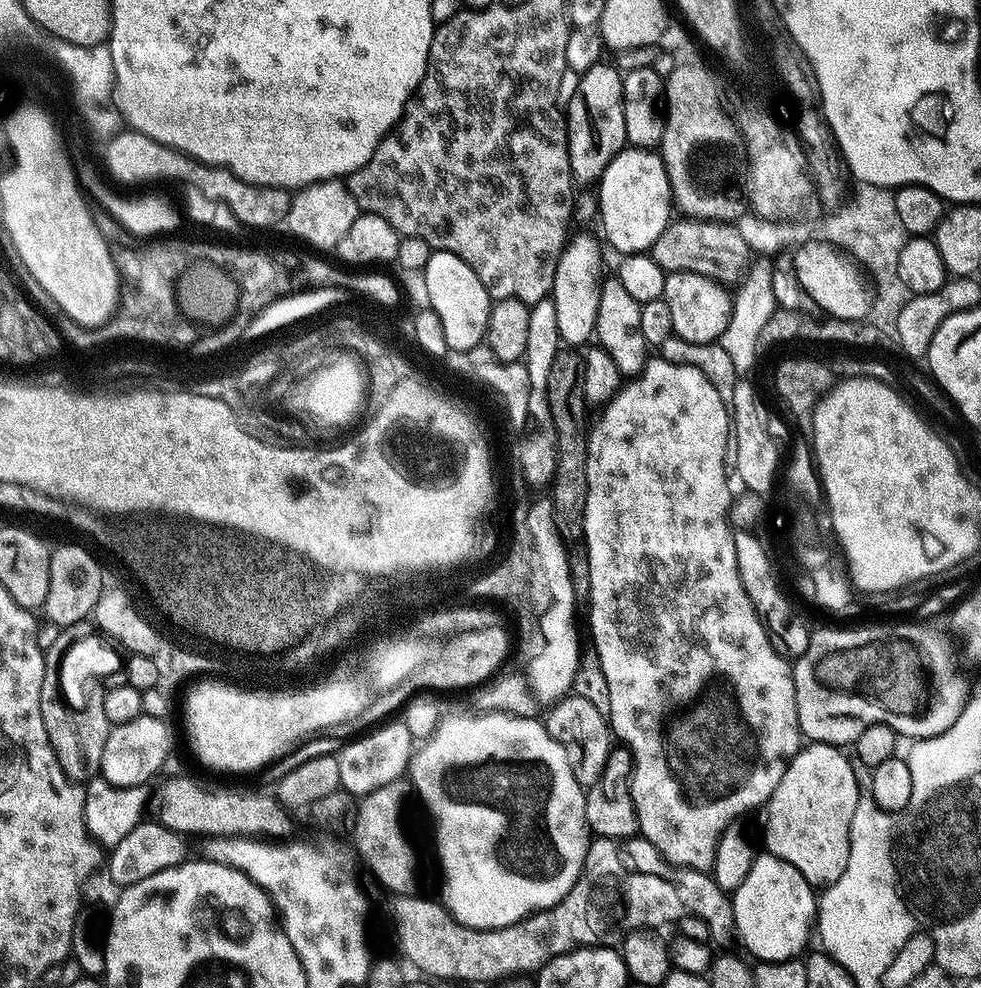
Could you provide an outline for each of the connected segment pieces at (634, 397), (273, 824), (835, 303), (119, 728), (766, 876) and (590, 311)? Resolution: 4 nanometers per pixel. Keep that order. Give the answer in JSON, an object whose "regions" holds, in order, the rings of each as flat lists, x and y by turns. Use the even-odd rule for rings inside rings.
{"regions":[[[652,358,644,365,639,376,629,379,614,399,603,405,601,412,604,413,600,421,593,428,591,425,588,432,588,493,582,544,588,547,588,628,592,631,596,656,600,659,600,672,608,687,606,715,615,739,623,742,632,754,630,783,639,835,649,840,667,863,675,864,677,868,708,872,715,866,719,839,728,824,739,821,743,812,751,808,759,809,767,805,770,794,774,794,778,782,782,782,782,774,788,769,788,763,802,747,792,677,793,665,774,650,763,622,758,618,750,598,746,598,746,590,738,574,738,554,734,554,736,538,730,523,730,512,727,511,728,507,733,507,734,501,732,488,728,485,730,473,724,465,726,446,730,443,730,408,725,393,694,366]],[[188,774,165,779,160,788,158,820,170,830,185,837,251,836,253,838,286,838,292,833,293,817,272,794,235,792,232,788,203,788]],[[808,241,791,253,792,268,800,288,821,308,825,317,833,320,869,319,873,305,873,289,863,268,846,252,834,245,820,241]],[[142,714,128,723,113,725,98,752,100,776,116,787,141,786,149,783,149,779,161,771,165,758,172,752,172,740,166,724,161,718]],[[760,854,755,857,750,866,749,873,746,874,742,880,742,884,731,893,732,909,734,910,734,918,736,919,736,936,738,940,744,943,744,948,749,952,749,957,757,956,755,959,760,962,767,962,769,960,794,960,801,954,800,951,808,944,808,939,813,939,814,925,818,920,818,896,814,891,813,885,806,882,806,878,802,878,802,874,798,874,798,870,794,870,794,866,790,866,790,862,786,862,777,856,769,856,767,854]],[[573,235,565,244,558,258,558,270,554,274,554,286,550,299,558,318,558,334,568,346,587,345,593,339,598,322,598,298,604,272,604,252,601,241,592,236],[600,244,601,248,600,249],[601,275,601,276,600,276]]]}

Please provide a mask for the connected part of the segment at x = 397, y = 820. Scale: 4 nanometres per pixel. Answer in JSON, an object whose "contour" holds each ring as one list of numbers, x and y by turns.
{"contour":[[407,779,395,780,374,790,369,796,363,797,362,803,357,807,354,815,356,829,353,830,352,836,356,839,356,848,364,855,373,874,392,891,392,894,411,893,413,891,412,883,416,880,416,852,412,849,407,834,404,833,404,820,400,817,404,812,404,803,407,802,408,795,411,797,413,792,414,789]]}

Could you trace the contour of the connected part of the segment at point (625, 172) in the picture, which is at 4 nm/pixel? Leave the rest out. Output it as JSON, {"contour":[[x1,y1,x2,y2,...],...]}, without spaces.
{"contour":[[625,147,600,175,599,188,598,221,604,227,607,247,617,248,620,254,647,253,674,216,672,187,659,151]]}

